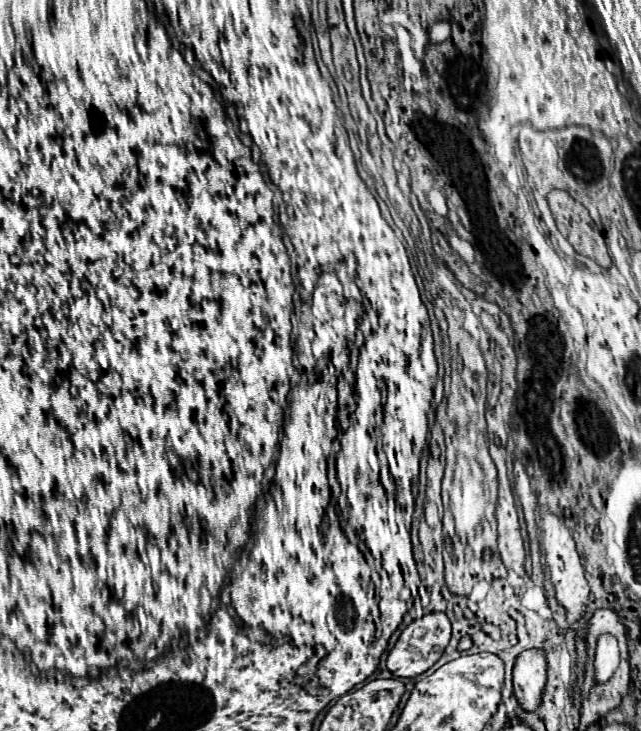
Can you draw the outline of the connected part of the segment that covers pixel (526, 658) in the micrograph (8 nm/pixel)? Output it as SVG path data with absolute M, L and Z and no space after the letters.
M541 648L523 650L513 666L513 692L525 712L535 712L547 684L547 658Z

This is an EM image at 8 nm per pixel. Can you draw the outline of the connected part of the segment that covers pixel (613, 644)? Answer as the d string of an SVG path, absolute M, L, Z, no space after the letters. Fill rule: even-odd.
M611 634L599 636L597 642L597 658L595 658L595 670L597 670L597 680L605 682L613 676L615 668L620 663L620 651L618 642Z

